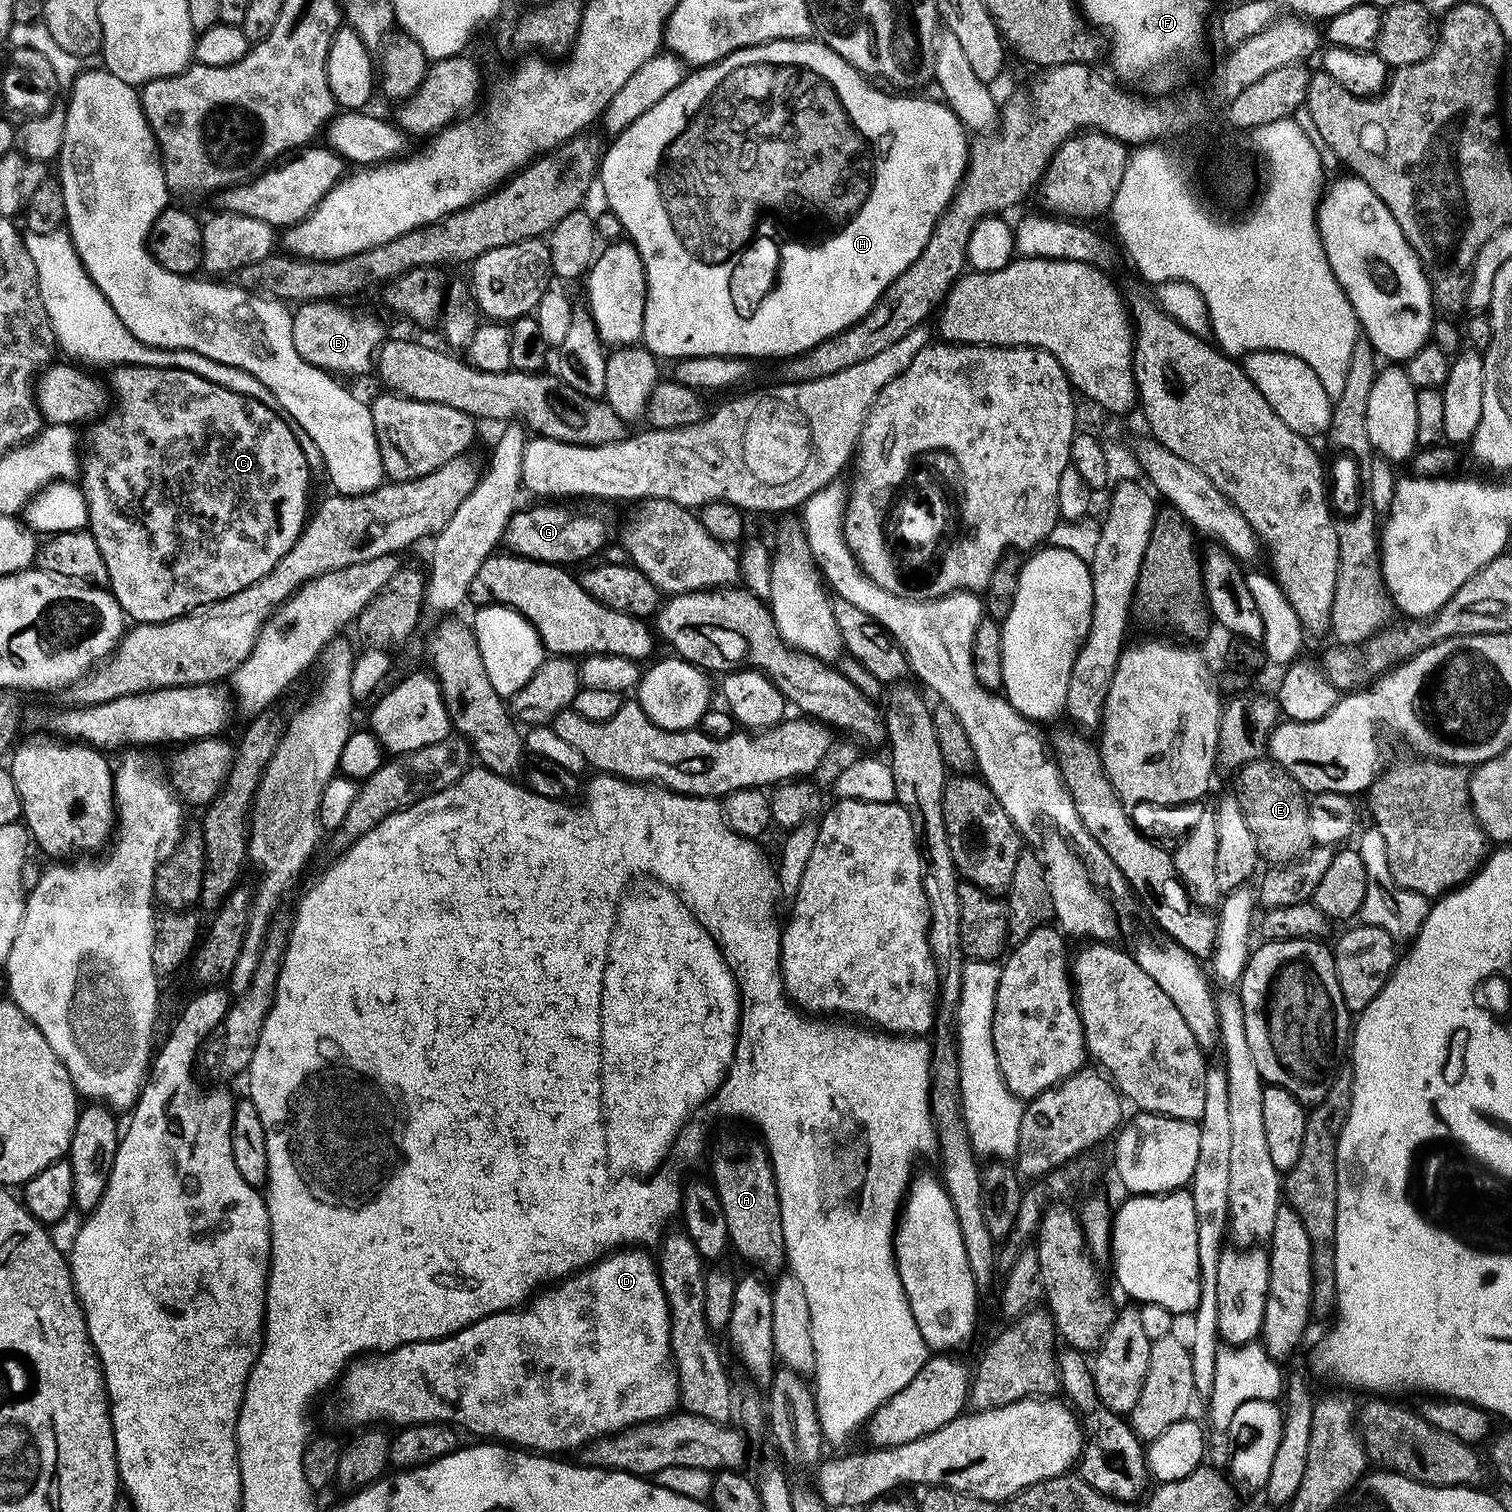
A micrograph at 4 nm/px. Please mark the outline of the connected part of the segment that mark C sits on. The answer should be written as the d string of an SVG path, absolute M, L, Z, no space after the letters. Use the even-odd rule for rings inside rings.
M126 364L113 367L111 372L110 396L114 408L116 404L116 413L112 420L100 418L91 425L93 428L88 432L88 448L93 456L83 461L78 476L78 484L84 491L88 507L86 528L91 532L94 542L98 542L98 550L102 550L102 562L106 562L110 591L120 603L125 617L136 624L165 624L167 620L185 616L195 608L230 598L238 594L238 590L246 590L246 586L258 582L270 574L270 570L274 570L276 563L292 549L304 530L306 513L309 511L308 460L296 441L297 433L293 425L275 407L267 403L264 405L263 399L234 393L181 368L142 368L138 364Z

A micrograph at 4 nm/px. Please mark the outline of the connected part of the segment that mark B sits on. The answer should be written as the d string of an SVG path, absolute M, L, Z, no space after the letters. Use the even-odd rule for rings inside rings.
M314 300L311 304L301 304L292 313L292 337L294 338L294 350L307 364L313 364L316 368L322 368L329 374L336 372L360 372L375 357L377 348L384 343L386 333L384 328L376 320L359 320L352 312L339 308L339 303L326 300Z

